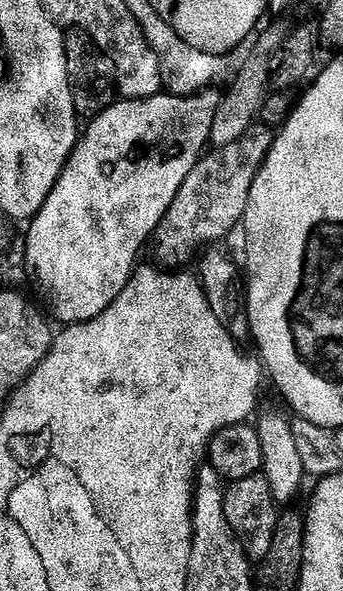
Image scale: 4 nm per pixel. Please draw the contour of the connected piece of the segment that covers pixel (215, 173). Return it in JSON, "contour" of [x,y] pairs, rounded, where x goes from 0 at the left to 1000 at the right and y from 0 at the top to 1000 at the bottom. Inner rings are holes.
{"contour":[[[738,213],[671,245],[630,249],[621,262],[598,261],[542,299],[449,399],[452,443],[469,453],[534,453],[525,452],[534,445],[571,438],[577,428],[653,408],[685,384],[691,389],[703,382],[711,362],[723,359],[729,320],[758,298],[761,274],[793,257],[796,223],[758,213]]]}

